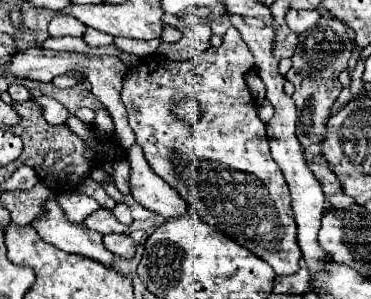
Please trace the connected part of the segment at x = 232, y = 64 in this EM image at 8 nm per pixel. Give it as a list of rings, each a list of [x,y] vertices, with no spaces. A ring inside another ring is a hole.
[[[233,26],[227,30],[223,44],[207,48],[191,60],[173,62],[157,54],[141,60],[131,74],[123,80],[121,100],[127,108],[127,120],[137,136],[137,144],[143,148],[145,158],[155,174],[159,174],[171,188],[179,192],[185,204],[213,228],[219,228],[225,236],[237,244],[249,248],[253,254],[273,266],[277,276],[289,276],[299,270],[301,252],[297,246],[297,224],[291,208],[291,192],[285,176],[271,158],[267,144],[265,122],[257,116],[257,104],[251,96],[245,74],[253,68],[253,56],[239,30]],[[183,98],[195,100],[201,106],[201,120],[197,124],[185,124],[173,110]]]

